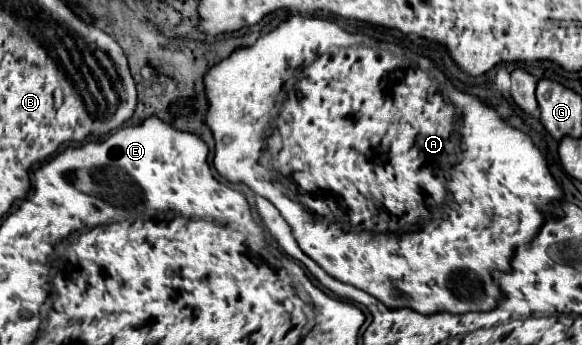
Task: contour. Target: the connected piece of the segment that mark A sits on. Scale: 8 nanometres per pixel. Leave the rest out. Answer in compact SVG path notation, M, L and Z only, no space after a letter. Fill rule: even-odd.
M289 17L277 29L263 35L253 47L237 49L237 51L231 53L231 57L217 63L205 75L205 91L207 91L207 99L209 99L209 113L205 117L205 123L209 125L209 129L213 131L213 137L215 137L215 157L212 165L209 165L211 171L217 179L218 175L221 175L222 178L219 178L219 181L225 183L225 185L231 185L229 182L231 181L234 185L237 184L239 191L246 191L249 188L255 191L257 195L263 195L269 201L273 201L275 207L283 213L285 221L293 227L293 235L295 235L299 247L311 259L315 259L331 277L337 277L341 283L349 283L349 285L355 285L355 287L367 291L369 295L383 301L387 307L391 307L391 309L409 307L409 309L425 313L425 315L437 313L437 311L449 311L449 313L489 311L489 309L495 307L497 297L499 297L499 289L495 287L495 283L491 279L491 273L511 269L509 261L511 261L513 251L519 245L531 243L533 237L537 235L539 227L545 221L543 215L539 213L539 207L545 207L549 201L553 203L553 201L563 199L563 191L557 185L557 181L553 179L553 175L549 173L547 161L541 155L541 151L533 145L531 137L527 137L525 133L521 133L521 131L513 129L511 125L507 125L495 113L495 109L483 105L477 97L469 97L468 94L458 91L457 88L456 90L446 88L444 86L446 83L445 75L428 57L412 52L413 60L408 55L408 62L410 62L410 66L417 67L417 69L393 77L393 69L397 67L397 57L393 57L391 53L385 53L385 51L369 49L369 47L350 47L363 44L370 45L371 43L373 41L370 40L370 37L359 33L350 34L344 31L335 21L309 19L309 17ZM338 49L341 49L341 51L337 55L329 55L329 53ZM431 80L436 83L437 91L450 103L447 103L433 89ZM289 81L291 81L291 85L297 87L297 95L291 95L291 99L285 101L279 117L275 117L275 125L273 125L271 135L267 139L267 109L275 107L275 103L287 91ZM451 103L461 113L461 137L463 139L459 137L459 117L457 117L455 107ZM337 205L343 207L343 211L347 209L347 215L351 211L367 211L369 215L375 215L375 219L379 221L375 227L379 231L365 231L363 233L363 229L349 229L341 221L335 221L335 219L339 219Z

